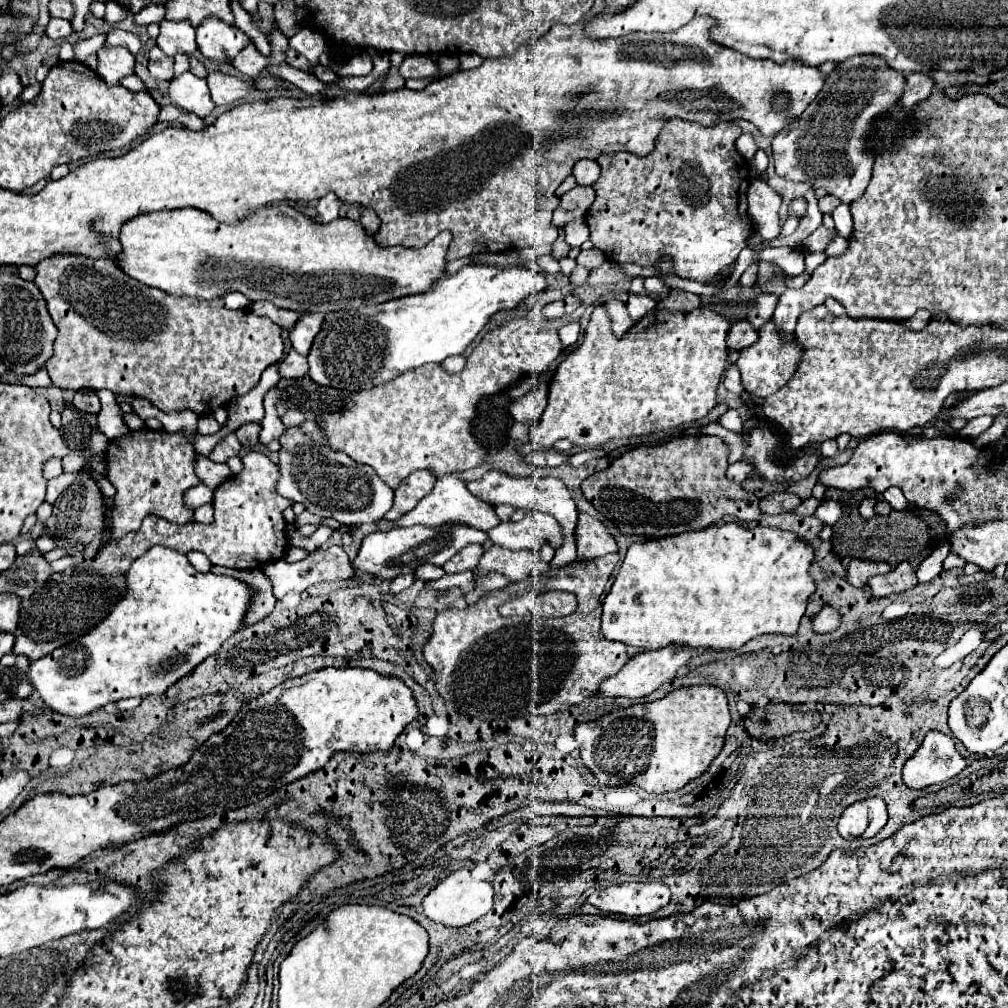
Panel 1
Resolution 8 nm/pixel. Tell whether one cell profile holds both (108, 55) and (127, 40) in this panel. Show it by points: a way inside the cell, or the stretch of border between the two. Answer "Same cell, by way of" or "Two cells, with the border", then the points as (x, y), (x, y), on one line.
Two cells, with the border (105, 45), (123, 47), (124, 49), (128, 50), (128, 53), (132, 54), (132, 57), (135, 57)

